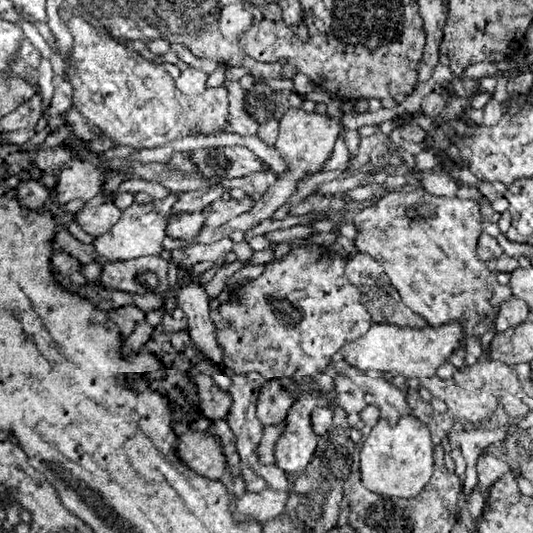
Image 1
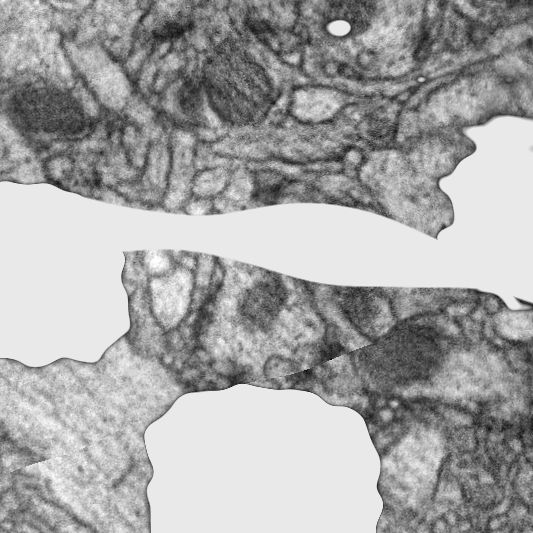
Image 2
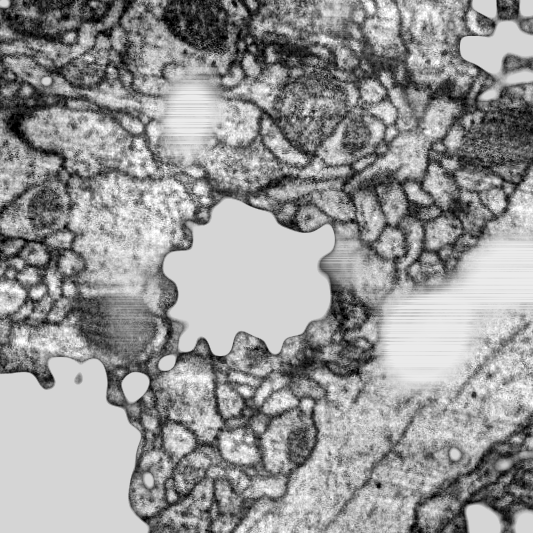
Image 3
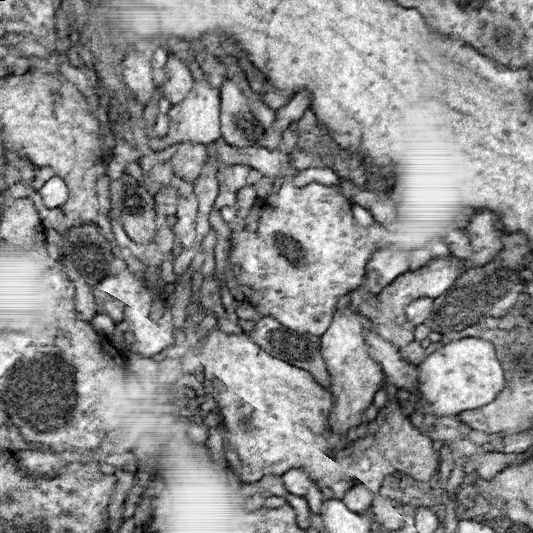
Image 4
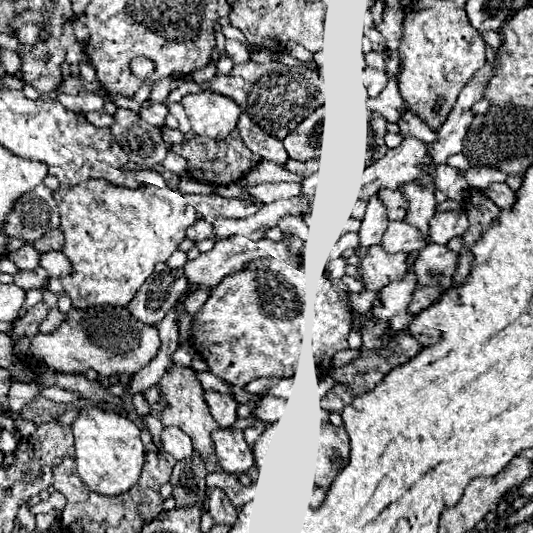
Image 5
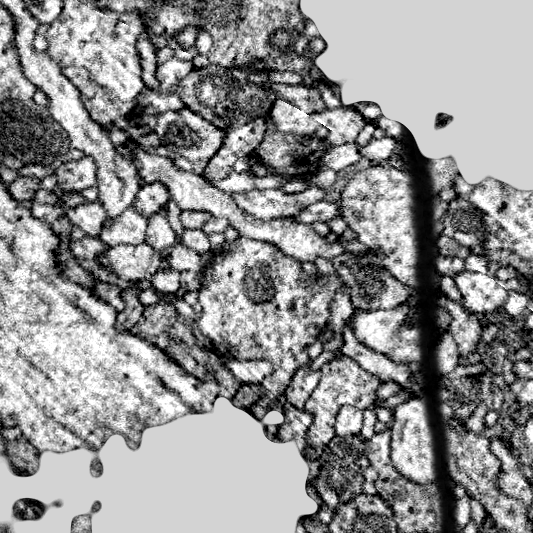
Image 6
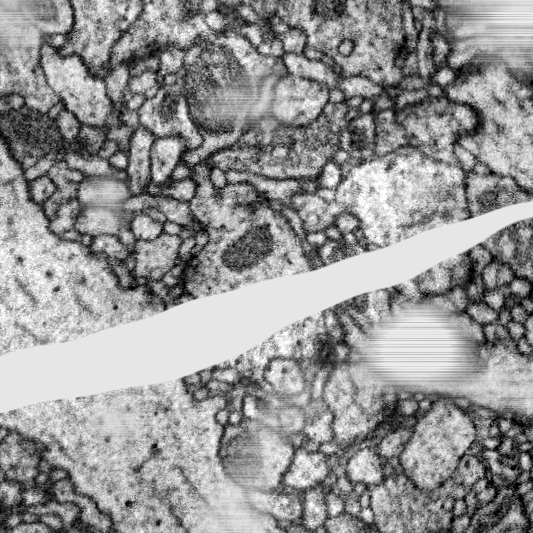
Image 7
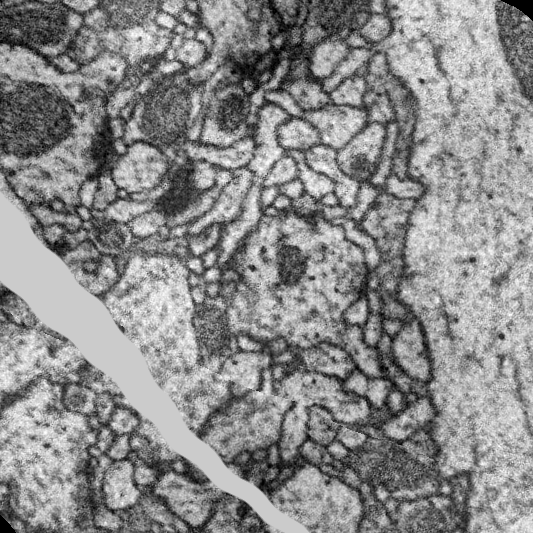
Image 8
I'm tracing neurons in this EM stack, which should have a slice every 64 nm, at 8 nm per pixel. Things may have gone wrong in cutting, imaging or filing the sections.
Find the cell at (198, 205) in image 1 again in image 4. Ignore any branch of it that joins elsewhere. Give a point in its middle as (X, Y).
(166, 203)

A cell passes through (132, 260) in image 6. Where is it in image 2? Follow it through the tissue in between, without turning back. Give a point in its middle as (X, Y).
(170, 297)

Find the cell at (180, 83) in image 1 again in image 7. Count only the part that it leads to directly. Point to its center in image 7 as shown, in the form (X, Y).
(144, 82)

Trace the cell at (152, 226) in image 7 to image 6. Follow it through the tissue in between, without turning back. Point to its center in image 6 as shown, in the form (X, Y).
(127, 229)

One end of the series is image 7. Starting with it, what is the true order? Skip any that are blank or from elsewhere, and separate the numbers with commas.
7, 2, 3, 5, 6, 8, 4, 1

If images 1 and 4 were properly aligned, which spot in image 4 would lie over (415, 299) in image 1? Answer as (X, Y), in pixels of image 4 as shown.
(302, 381)

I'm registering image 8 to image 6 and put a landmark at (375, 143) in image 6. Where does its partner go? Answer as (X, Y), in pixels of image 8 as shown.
(121, 203)

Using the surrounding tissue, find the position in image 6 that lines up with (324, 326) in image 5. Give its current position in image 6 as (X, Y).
(223, 308)

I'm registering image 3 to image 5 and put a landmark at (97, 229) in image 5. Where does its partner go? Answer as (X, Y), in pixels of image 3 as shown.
(106, 224)

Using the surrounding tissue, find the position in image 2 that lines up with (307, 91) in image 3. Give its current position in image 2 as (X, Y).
(241, 69)

